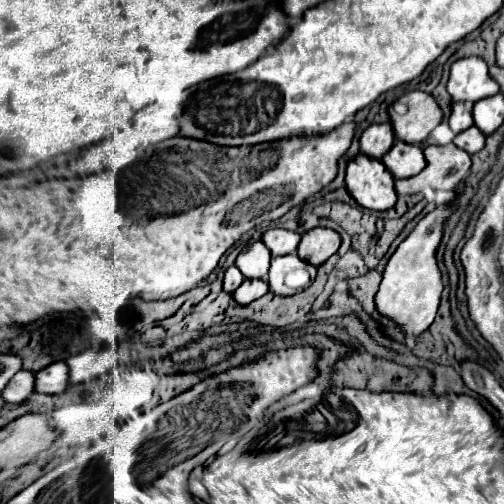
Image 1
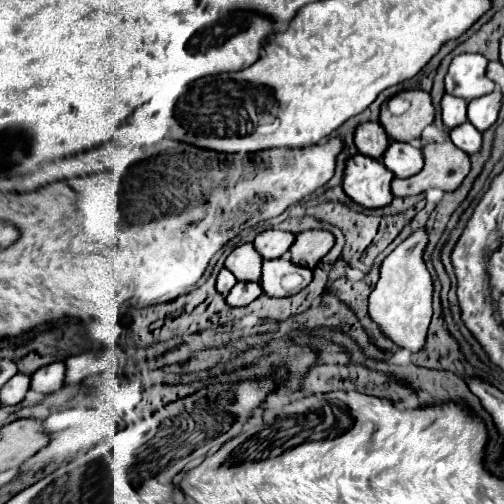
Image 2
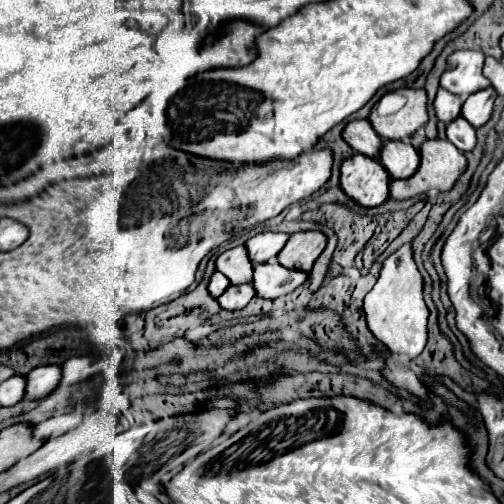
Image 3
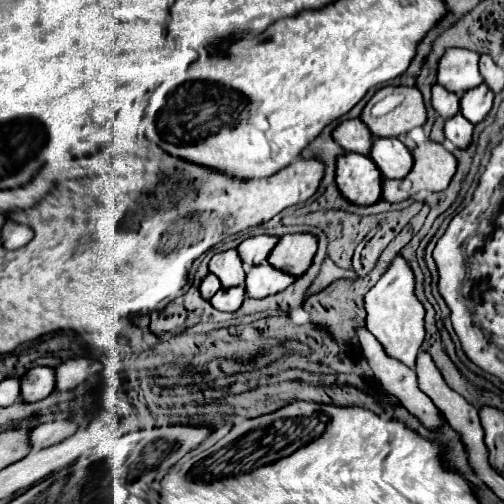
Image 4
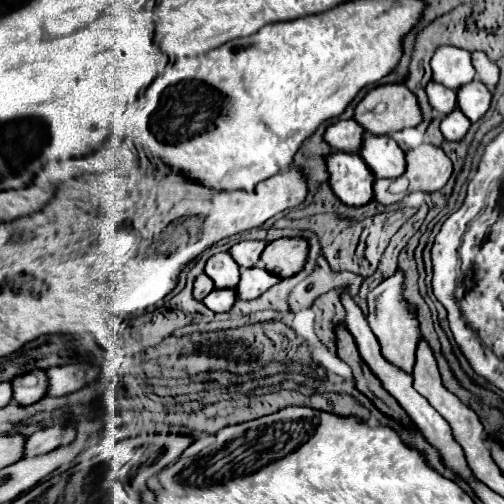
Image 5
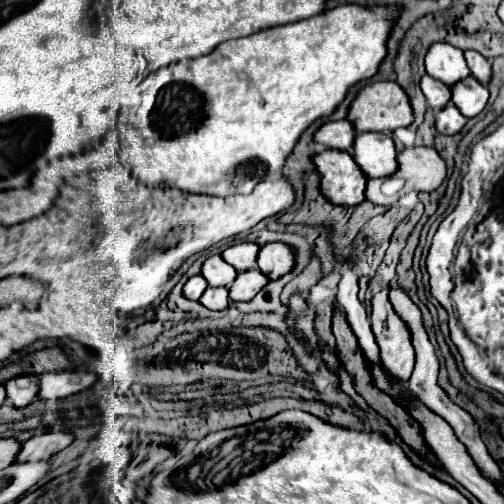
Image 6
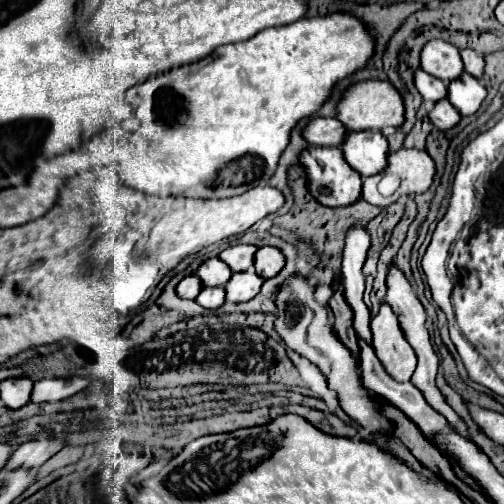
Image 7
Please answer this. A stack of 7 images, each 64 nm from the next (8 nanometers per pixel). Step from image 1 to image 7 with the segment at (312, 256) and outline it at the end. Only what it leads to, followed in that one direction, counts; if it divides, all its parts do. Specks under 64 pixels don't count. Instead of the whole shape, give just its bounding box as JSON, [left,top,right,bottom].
[254,246,286,278]

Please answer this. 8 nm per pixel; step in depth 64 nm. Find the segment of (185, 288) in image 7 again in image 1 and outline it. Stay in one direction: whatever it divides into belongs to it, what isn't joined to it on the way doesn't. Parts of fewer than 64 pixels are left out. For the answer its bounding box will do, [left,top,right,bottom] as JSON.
[224,266,244,292]

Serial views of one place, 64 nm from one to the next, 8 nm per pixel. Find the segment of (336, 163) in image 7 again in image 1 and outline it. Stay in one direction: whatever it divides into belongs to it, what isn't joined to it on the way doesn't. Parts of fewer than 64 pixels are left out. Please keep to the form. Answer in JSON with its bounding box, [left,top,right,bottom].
[346,154,398,210]

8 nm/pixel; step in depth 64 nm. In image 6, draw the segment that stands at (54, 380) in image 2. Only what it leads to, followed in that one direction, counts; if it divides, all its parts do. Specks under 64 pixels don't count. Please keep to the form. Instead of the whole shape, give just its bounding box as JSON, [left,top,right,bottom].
[4,374,40,408]

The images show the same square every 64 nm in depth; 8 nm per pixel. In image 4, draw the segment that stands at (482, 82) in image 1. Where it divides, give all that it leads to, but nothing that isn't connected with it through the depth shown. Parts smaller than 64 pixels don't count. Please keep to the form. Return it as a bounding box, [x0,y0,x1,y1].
[438,50,484,96]

